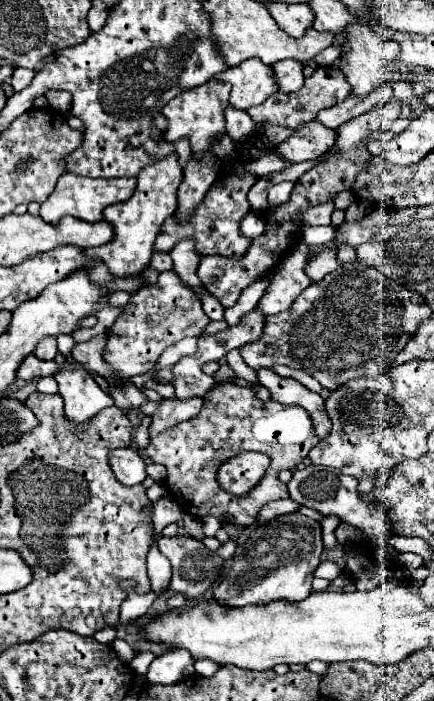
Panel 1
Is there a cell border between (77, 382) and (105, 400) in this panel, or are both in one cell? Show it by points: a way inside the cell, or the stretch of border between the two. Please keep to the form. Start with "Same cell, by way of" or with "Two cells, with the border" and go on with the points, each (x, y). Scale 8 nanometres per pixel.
Same cell, by way of (82, 398)

